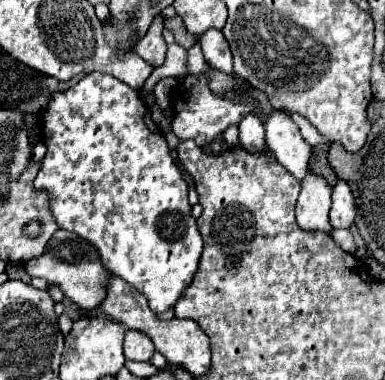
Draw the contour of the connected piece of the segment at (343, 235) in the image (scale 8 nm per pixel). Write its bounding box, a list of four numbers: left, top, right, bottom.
[331,229,355,253]

